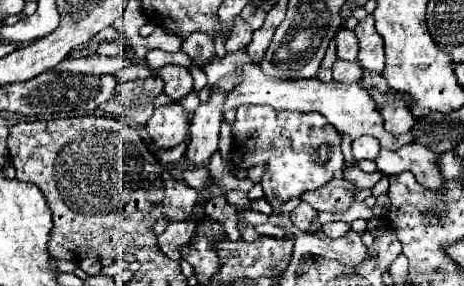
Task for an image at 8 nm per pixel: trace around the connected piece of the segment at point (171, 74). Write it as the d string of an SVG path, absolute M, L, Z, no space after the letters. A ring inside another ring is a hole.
M175 64L163 66L159 70L159 78L165 82L165 94L173 100L179 100L191 92L191 74L181 66Z

